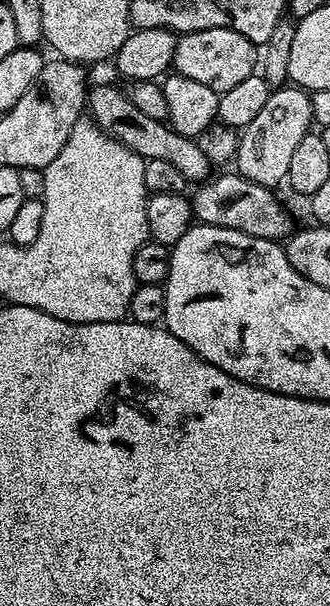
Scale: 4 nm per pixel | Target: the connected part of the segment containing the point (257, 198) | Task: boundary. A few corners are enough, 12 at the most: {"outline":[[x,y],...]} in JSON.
{"outline":[[236,172],[189,198],[202,225],[283,240],[295,223],[270,187]]}

